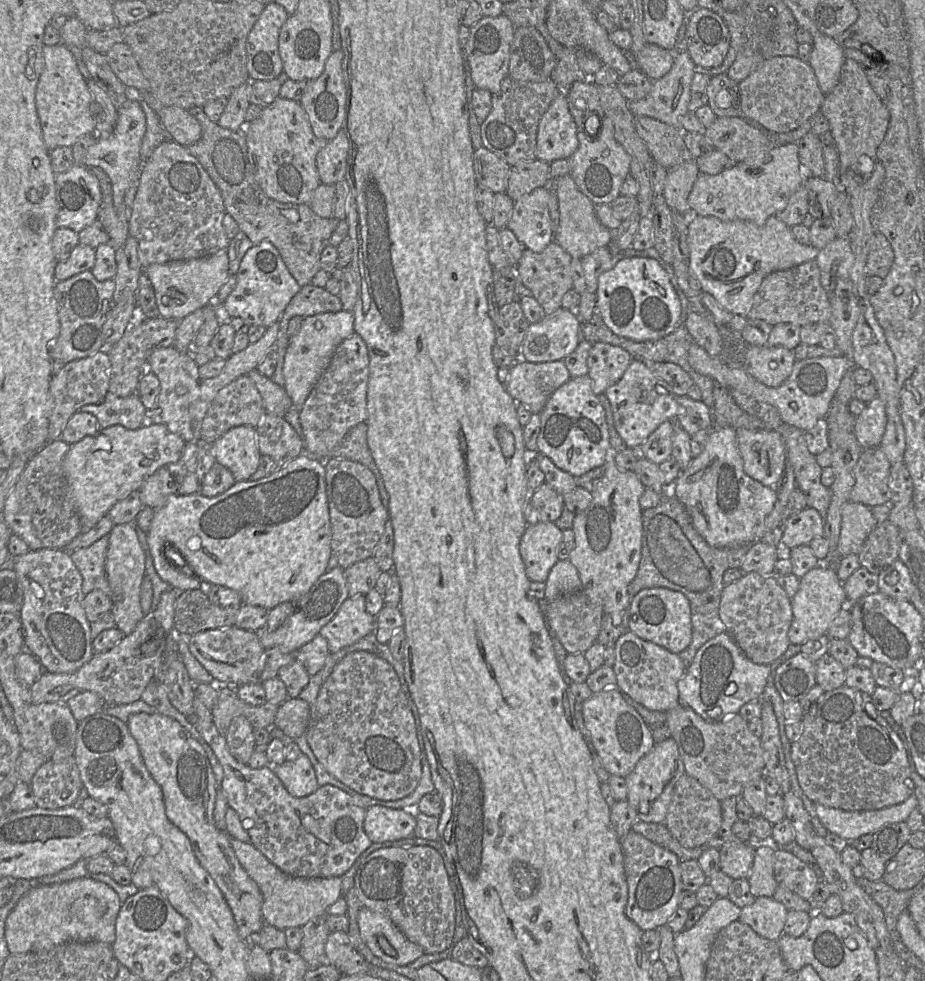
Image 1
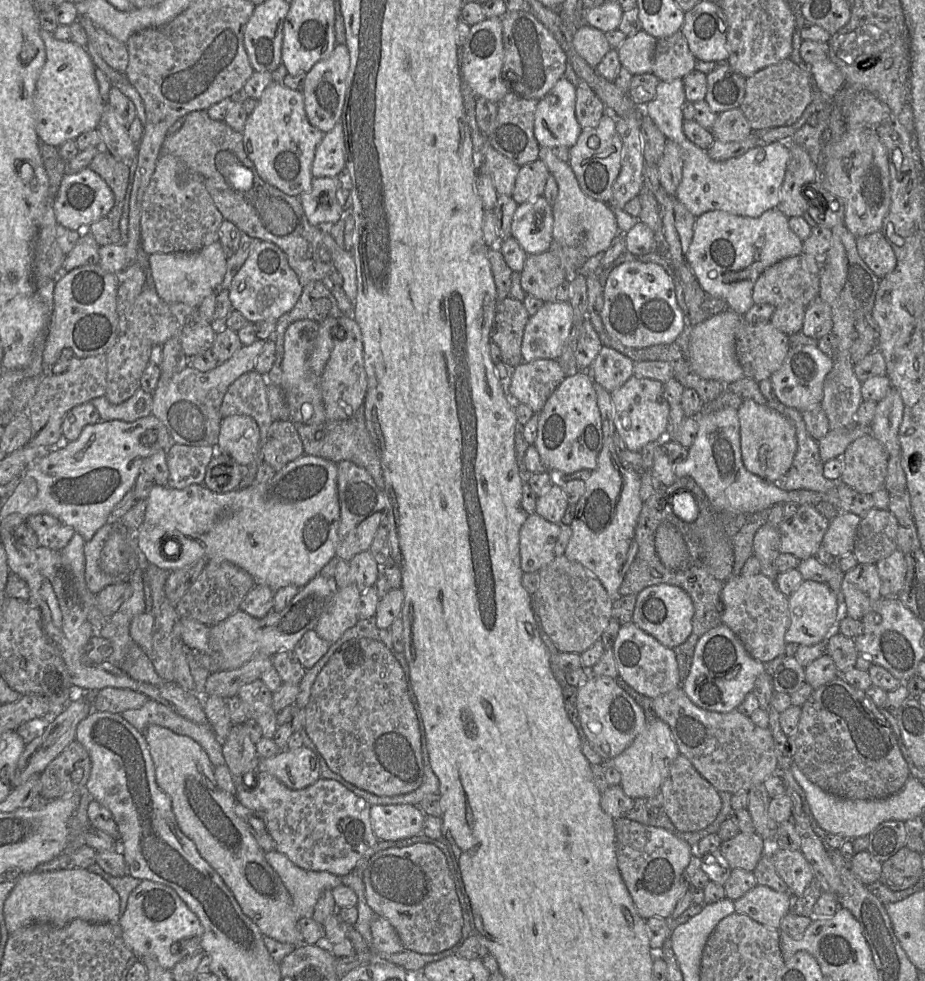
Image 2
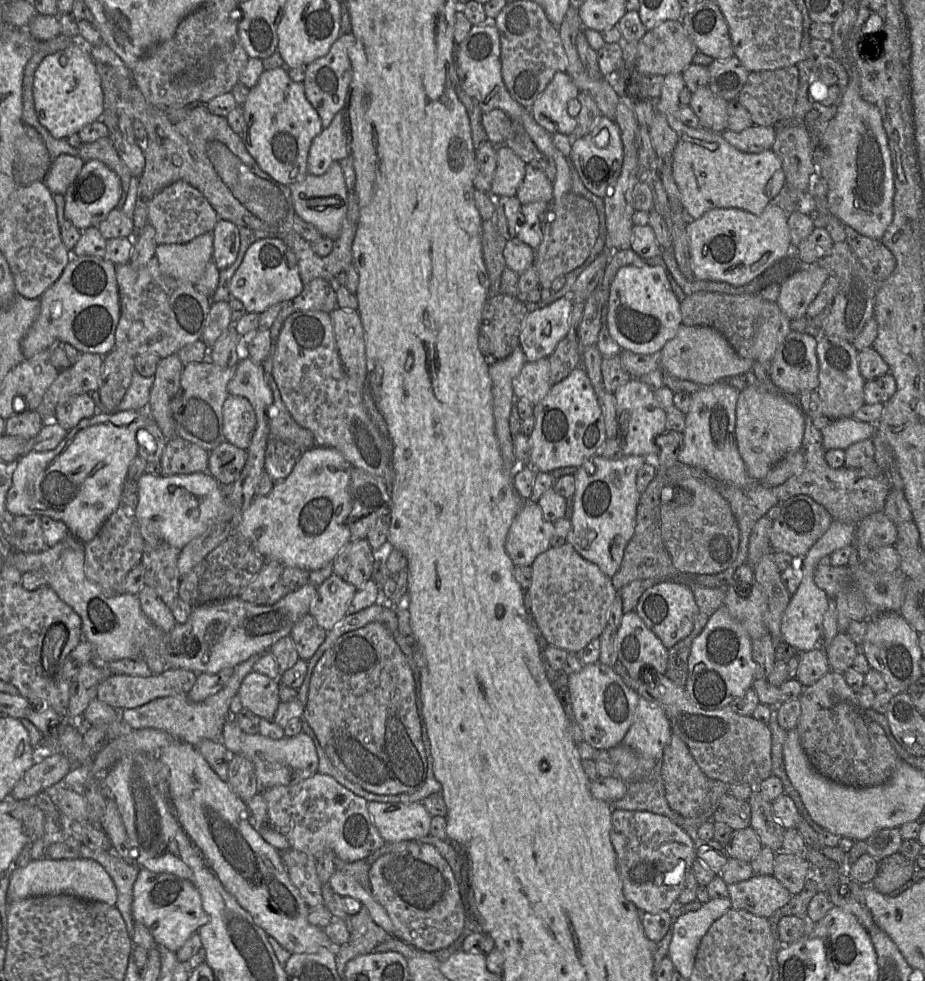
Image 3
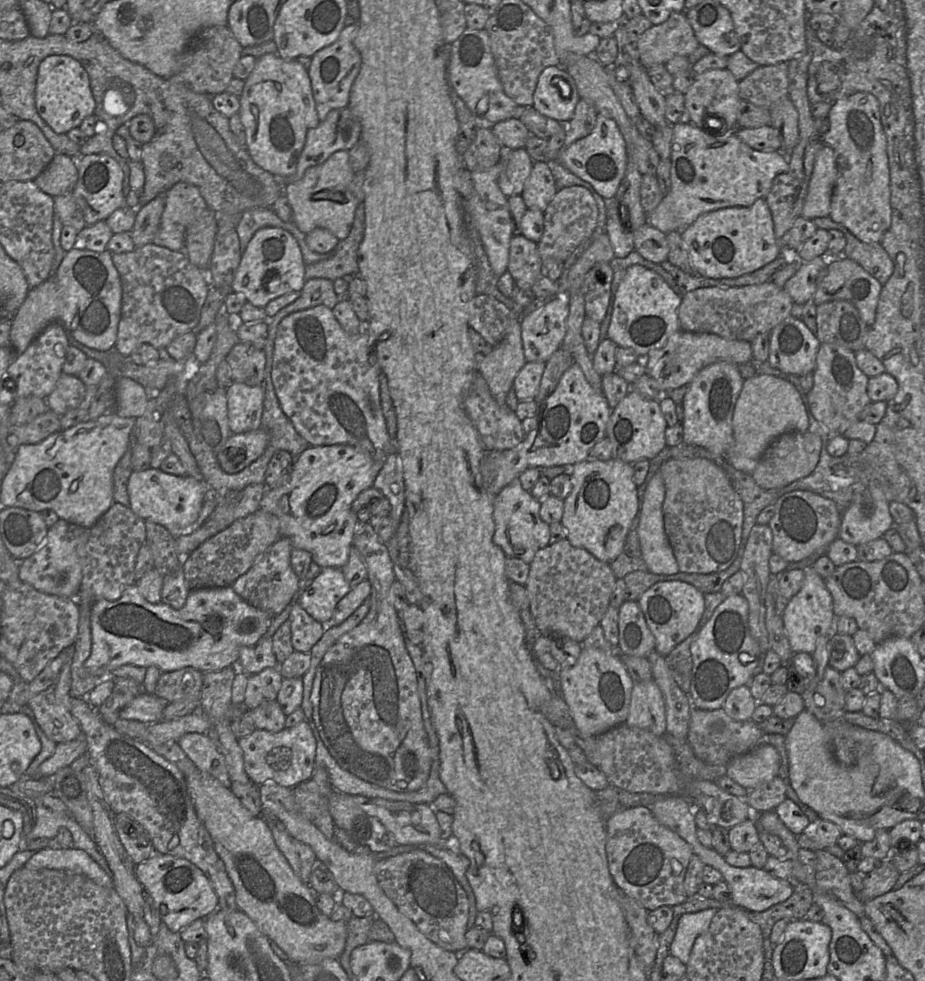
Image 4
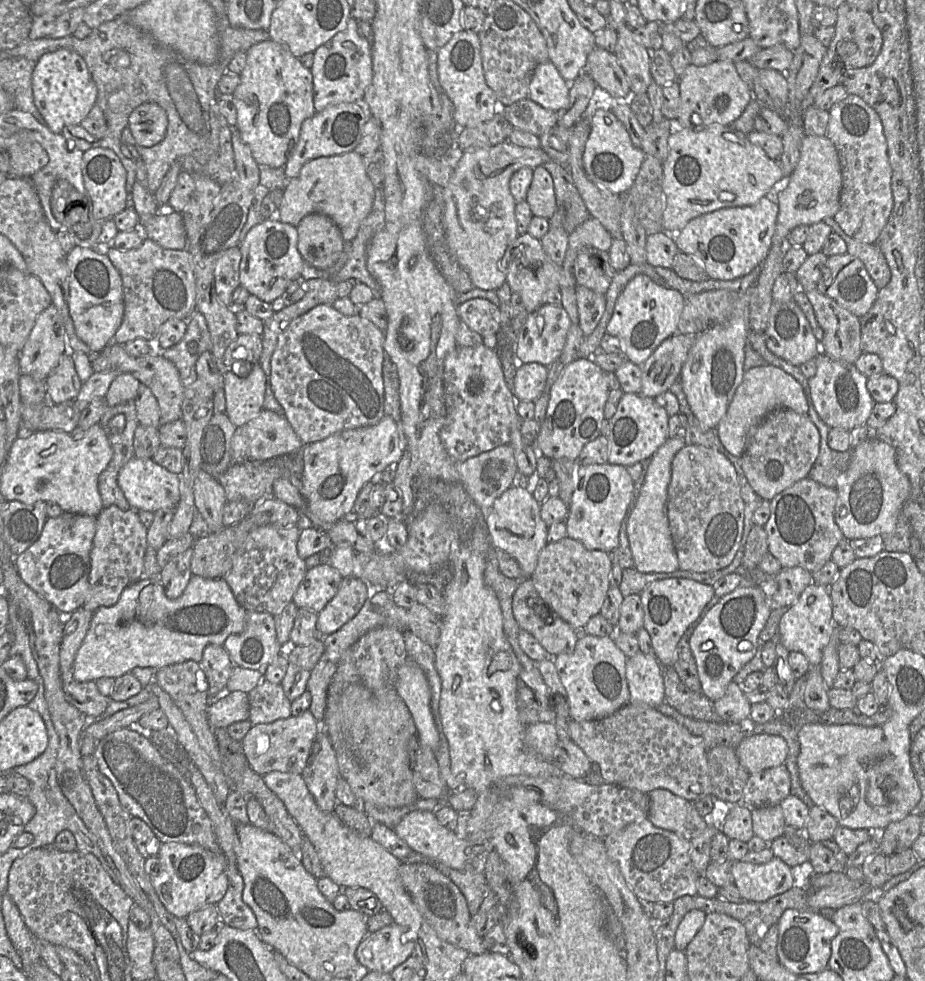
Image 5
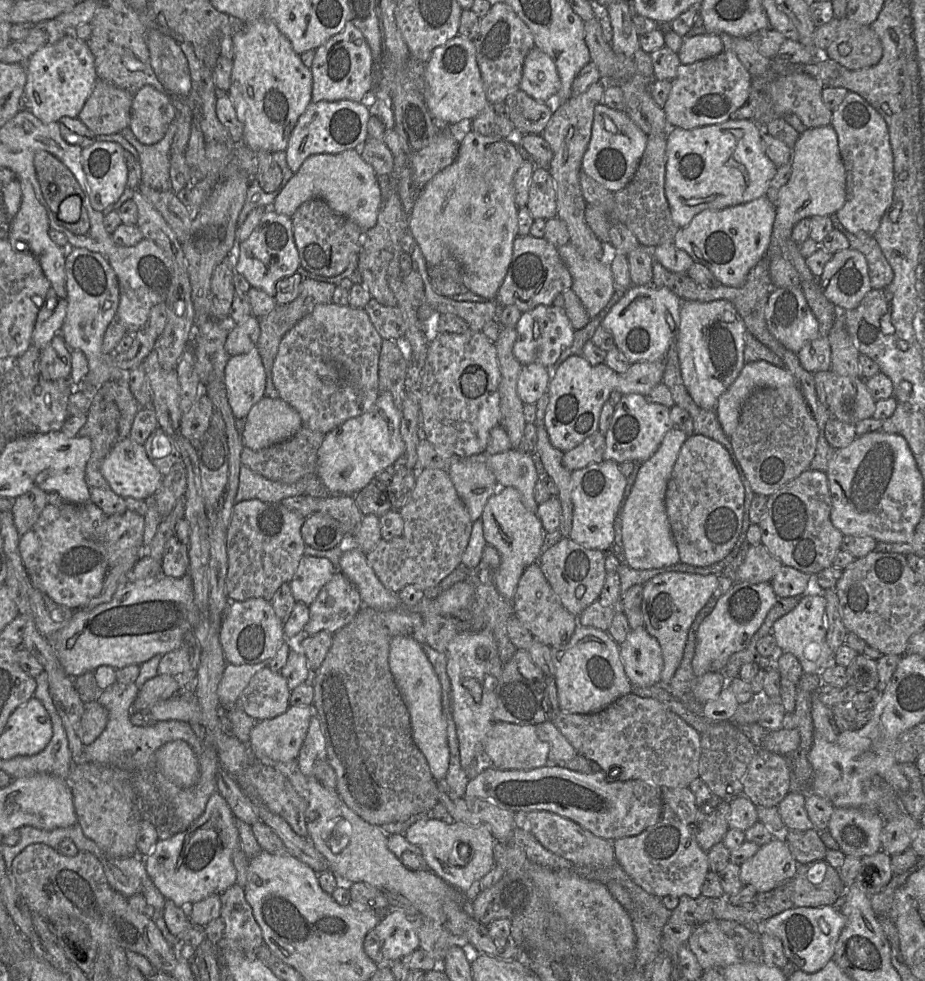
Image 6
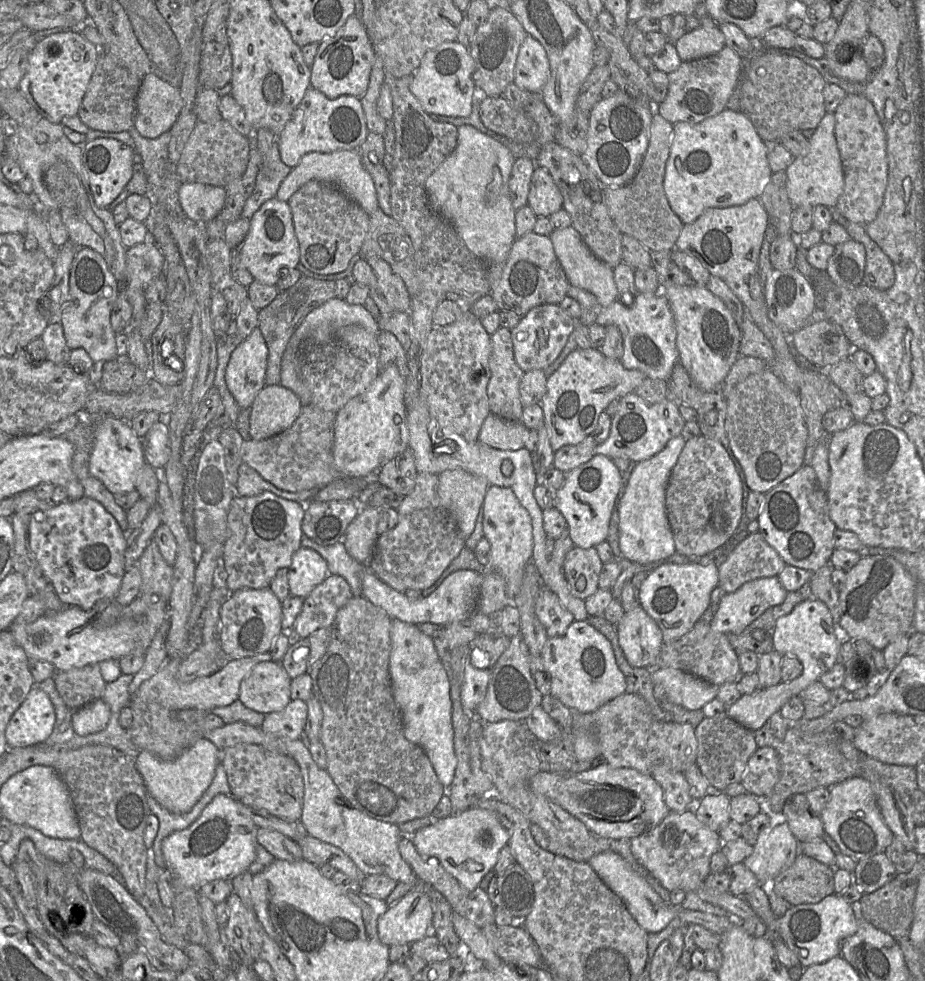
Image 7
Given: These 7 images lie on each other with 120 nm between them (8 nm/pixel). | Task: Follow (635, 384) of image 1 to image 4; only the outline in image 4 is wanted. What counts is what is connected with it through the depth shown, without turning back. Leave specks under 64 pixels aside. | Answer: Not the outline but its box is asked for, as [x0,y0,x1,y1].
[607,391,666,464]

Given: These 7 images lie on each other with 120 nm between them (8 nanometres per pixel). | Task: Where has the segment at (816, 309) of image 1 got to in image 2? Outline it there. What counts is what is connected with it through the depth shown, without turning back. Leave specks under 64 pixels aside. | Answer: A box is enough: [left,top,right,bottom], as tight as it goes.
[753,253,821,307]

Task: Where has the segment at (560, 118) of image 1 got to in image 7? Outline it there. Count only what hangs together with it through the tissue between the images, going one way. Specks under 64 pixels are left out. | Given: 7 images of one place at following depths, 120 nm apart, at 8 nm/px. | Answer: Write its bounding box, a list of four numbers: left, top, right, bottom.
[513,35,550,94]

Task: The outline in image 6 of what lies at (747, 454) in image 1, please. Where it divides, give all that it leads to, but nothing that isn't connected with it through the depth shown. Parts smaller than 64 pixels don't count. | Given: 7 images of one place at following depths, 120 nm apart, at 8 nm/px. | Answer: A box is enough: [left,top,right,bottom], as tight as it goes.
[716,360,797,437]

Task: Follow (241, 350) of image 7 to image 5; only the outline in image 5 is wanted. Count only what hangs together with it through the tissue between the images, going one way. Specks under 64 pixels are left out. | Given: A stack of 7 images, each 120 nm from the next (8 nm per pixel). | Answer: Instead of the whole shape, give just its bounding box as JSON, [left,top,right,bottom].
[224,363,266,428]

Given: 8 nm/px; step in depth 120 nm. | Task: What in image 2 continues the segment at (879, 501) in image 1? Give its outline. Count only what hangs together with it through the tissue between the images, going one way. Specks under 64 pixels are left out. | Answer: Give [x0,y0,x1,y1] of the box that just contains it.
[840,433,889,494]

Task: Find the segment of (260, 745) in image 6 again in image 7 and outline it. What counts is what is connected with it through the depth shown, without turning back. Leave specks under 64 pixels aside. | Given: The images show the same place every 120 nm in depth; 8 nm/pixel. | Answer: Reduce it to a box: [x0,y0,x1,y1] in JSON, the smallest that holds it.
[261,699,307,739]

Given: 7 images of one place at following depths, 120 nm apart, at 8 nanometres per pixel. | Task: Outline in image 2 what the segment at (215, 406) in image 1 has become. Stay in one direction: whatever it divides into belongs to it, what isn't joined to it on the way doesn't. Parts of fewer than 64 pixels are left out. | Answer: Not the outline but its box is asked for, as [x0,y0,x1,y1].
[219,370,273,447]

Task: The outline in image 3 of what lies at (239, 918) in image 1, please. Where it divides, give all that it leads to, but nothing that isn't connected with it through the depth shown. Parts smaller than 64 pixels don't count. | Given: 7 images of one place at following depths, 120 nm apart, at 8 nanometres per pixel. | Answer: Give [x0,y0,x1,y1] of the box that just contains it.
[157,740,331,954]

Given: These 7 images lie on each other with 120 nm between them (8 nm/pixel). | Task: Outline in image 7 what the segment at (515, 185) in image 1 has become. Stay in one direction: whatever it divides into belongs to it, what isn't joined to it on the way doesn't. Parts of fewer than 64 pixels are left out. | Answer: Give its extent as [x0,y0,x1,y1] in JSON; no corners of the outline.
[527,166,563,217]

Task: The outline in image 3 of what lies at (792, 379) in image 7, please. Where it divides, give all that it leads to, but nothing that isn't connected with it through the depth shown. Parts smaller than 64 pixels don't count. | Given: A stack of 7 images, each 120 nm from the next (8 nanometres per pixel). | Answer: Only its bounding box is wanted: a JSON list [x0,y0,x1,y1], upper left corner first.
[687,202,797,286]

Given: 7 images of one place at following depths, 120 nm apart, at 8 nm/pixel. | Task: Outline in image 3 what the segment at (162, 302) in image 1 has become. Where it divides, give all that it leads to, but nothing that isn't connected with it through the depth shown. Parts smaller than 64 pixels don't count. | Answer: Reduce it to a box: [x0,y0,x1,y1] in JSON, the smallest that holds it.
[154,233,213,285]

